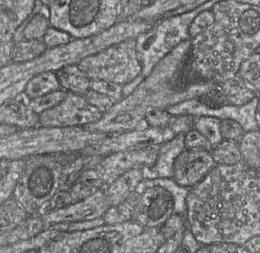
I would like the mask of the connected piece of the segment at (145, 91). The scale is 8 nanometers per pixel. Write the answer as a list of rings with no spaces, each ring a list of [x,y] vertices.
[[[186,40],[180,42],[173,50],[168,53],[163,59],[161,59],[153,68],[150,75],[127,97],[124,97],[122,100],[115,102],[112,108],[103,114],[102,118],[84,125],[84,127],[90,131],[99,131],[104,132],[107,135],[115,135],[122,132],[128,132],[139,128],[144,125],[145,116],[149,110],[153,109],[162,109],[167,110],[168,107],[178,104],[180,102],[198,99],[201,96],[209,93],[215,89],[217,85],[214,82],[187,82],[184,80],[184,67],[187,63],[191,51],[191,40]]]

